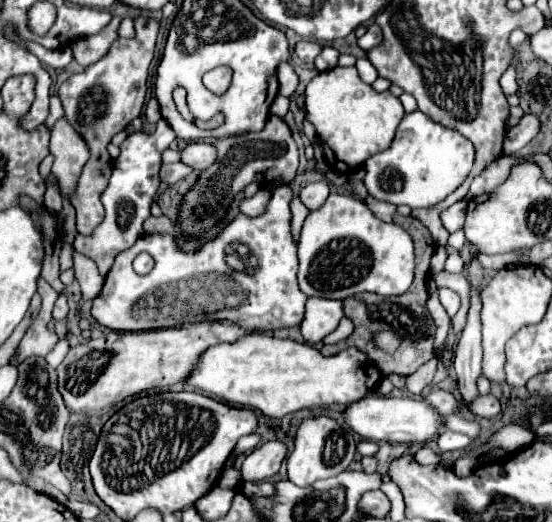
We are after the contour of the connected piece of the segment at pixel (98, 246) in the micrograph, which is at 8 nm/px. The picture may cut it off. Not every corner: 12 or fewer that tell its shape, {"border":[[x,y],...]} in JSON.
{"border":[[157,122],[121,144],[101,202],[105,220],[73,248],[105,278],[143,236],[159,188],[161,152]]}

